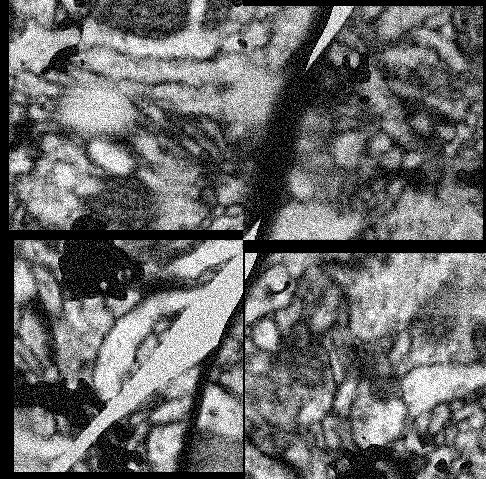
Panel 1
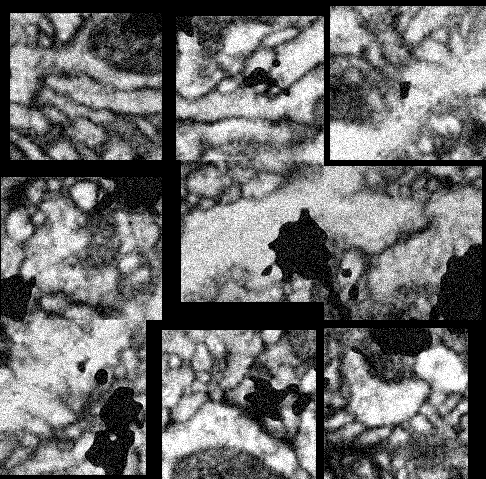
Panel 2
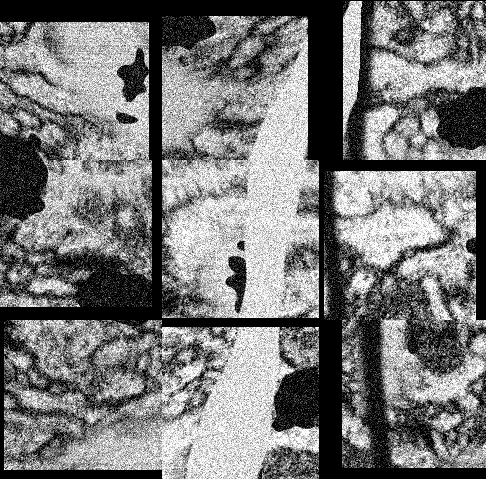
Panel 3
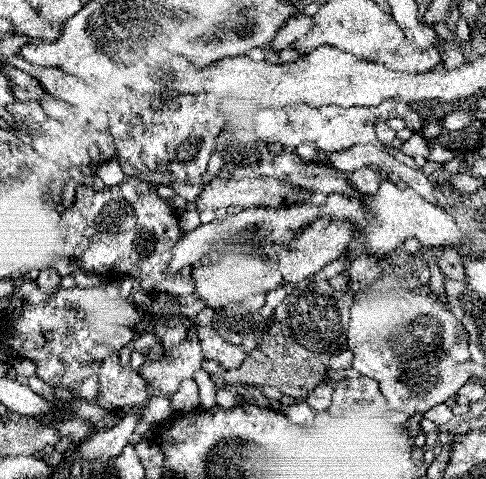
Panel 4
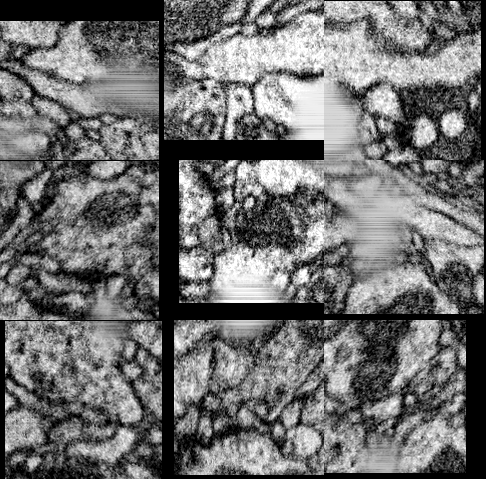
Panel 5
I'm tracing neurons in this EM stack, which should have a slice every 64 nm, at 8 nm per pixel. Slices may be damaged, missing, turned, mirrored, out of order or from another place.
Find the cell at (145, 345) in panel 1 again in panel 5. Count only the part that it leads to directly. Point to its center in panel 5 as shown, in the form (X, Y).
(192, 381)

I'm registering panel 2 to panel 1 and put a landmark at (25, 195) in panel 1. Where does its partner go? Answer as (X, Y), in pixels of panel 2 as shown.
(27, 262)

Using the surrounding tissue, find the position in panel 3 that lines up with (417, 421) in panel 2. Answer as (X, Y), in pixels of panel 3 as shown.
(470, 400)

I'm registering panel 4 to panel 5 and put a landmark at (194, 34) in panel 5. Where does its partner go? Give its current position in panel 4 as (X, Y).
(204, 39)

